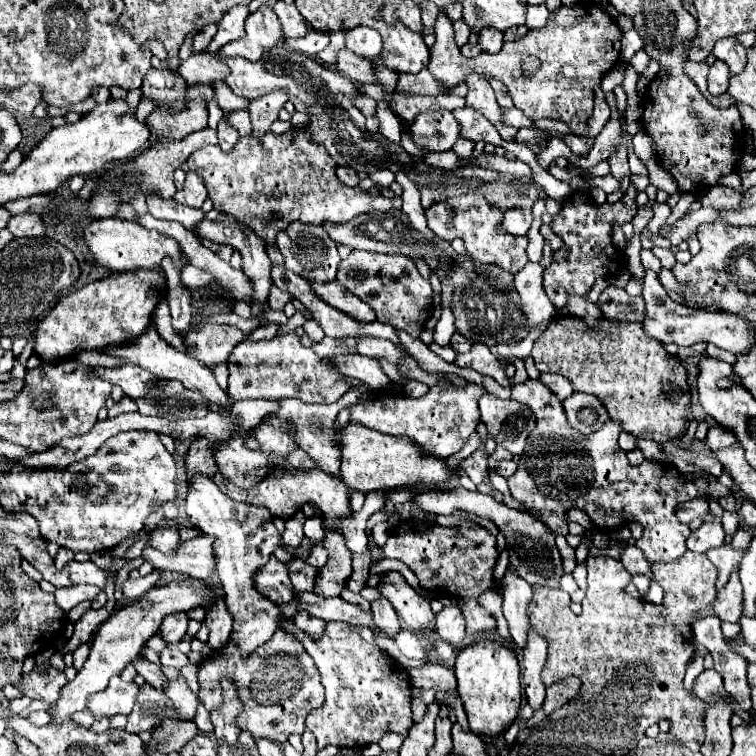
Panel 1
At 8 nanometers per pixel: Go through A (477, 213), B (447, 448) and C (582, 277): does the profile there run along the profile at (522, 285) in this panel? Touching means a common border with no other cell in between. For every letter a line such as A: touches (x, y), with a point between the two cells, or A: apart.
A: touches (521, 268)
B: apart
C: touches (545, 291)

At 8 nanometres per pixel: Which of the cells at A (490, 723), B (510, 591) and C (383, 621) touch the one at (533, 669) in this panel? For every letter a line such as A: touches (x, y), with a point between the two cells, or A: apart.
A: touches (520, 673)
B: touches (526, 640)
C: apart

